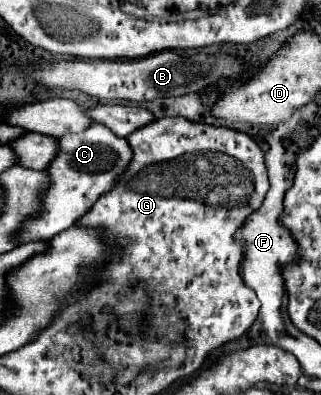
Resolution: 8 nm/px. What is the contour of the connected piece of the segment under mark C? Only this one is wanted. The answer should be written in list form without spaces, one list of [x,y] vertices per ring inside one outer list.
[[[101,123],[91,125],[91,129],[83,133],[69,133],[59,139],[59,157],[47,167],[51,173],[51,193],[47,193],[47,205],[43,205],[43,213],[39,213],[39,221],[31,221],[23,233],[19,233],[19,243],[27,243],[33,239],[51,239],[55,233],[61,233],[75,225],[97,199],[111,189],[115,189],[119,177],[125,173],[133,159],[133,151],[123,137],[117,137],[111,129]]]

